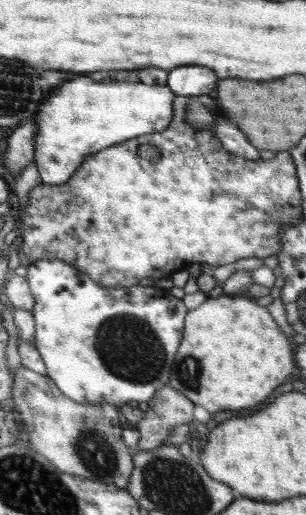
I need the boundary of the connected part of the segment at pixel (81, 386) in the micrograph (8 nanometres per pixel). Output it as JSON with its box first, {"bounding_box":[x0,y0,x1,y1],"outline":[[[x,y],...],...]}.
{"bounding_box":[26,259,188,408],"outline":[[[58,259],[32,262],[26,280],[35,301],[31,310],[35,320],[34,343],[44,361],[46,375],[57,383],[62,394],[79,403],[110,403],[120,408],[130,400],[150,401],[166,385],[188,314],[180,298],[158,287],[103,287],[85,271]]]}

